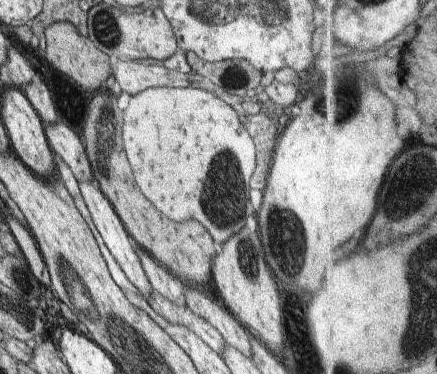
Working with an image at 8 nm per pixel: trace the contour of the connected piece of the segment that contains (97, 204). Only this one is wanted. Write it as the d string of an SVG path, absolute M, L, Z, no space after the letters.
M95 178L92 179L92 182L90 182L90 180L80 181L79 188L84 203L88 208L92 221L94 222L94 226L98 230L100 237L106 248L108 248L112 258L118 262L118 266L122 268L122 272L126 274L126 278L128 278L128 280L138 288L138 291L145 296L146 300L148 300L153 290L153 286L150 284L136 252L134 252L133 246L135 241L129 236L128 232L126 232L124 224L117 216L112 204L110 204L109 200L102 193L100 185Z

